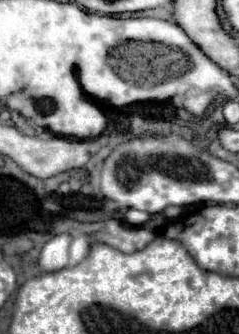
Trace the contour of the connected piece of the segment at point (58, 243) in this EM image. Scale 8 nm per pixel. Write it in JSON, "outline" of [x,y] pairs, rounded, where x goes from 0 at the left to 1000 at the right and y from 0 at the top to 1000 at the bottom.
{"outline":[[[230,704],[213,722],[197,722],[163,757],[163,811],[222,817],[272,805],[289,793],[289,734],[289,704]]]}

